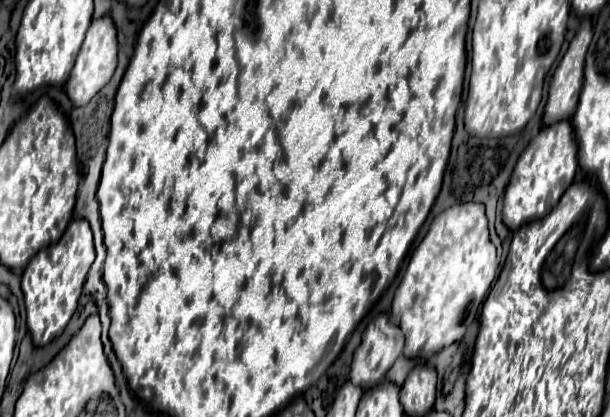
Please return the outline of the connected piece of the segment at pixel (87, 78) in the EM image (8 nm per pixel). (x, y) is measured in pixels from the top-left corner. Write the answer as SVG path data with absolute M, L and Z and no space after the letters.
M101 17L101 19L95 19L87 31L87 37L83 41L83 47L77 55L77 61L75 61L75 67L71 71L71 77L67 81L67 95L71 99L71 103L75 107L85 107L113 77L117 69L117 31L115 31L115 25L111 21L111 17Z

